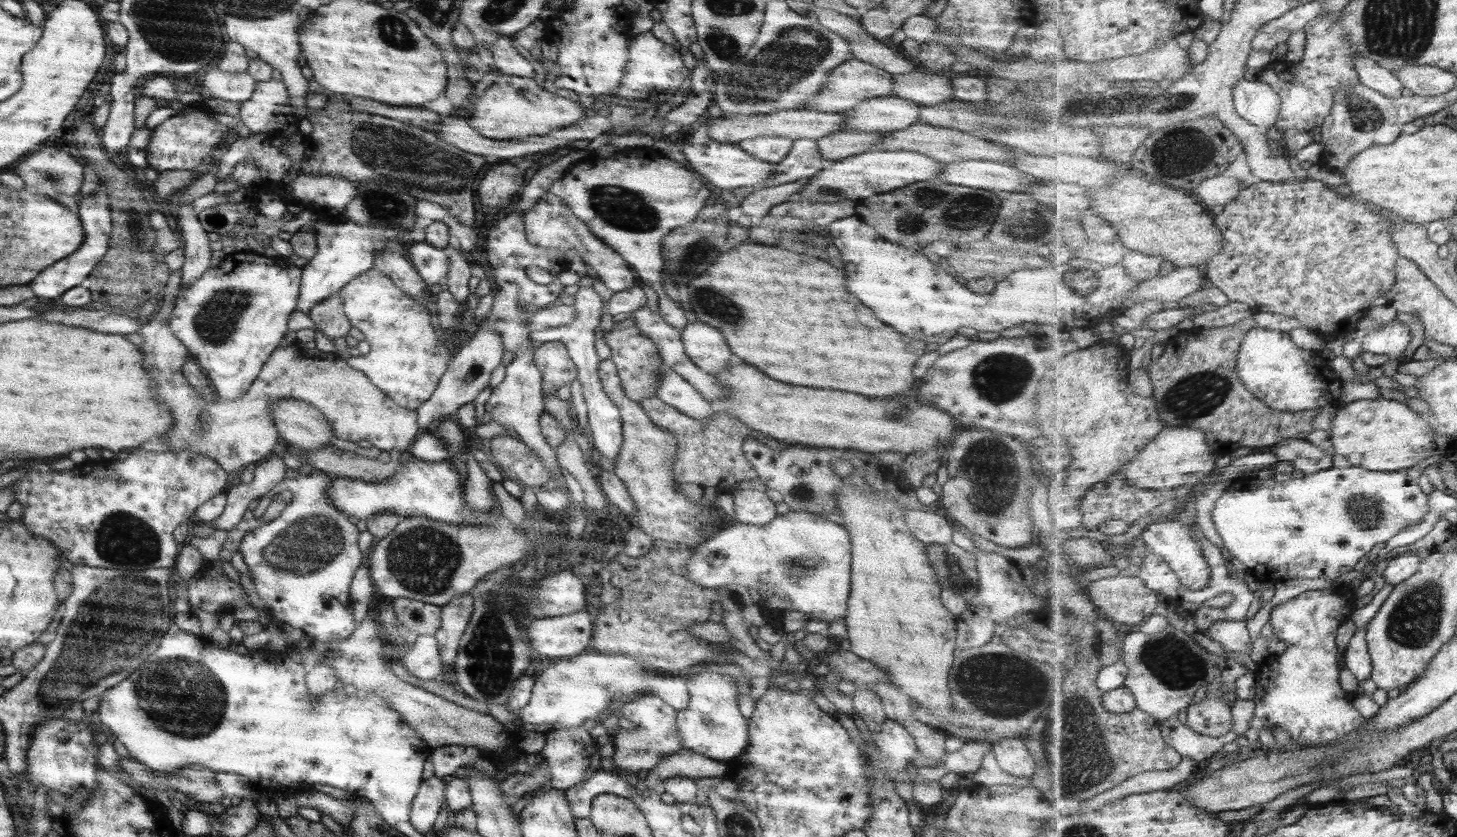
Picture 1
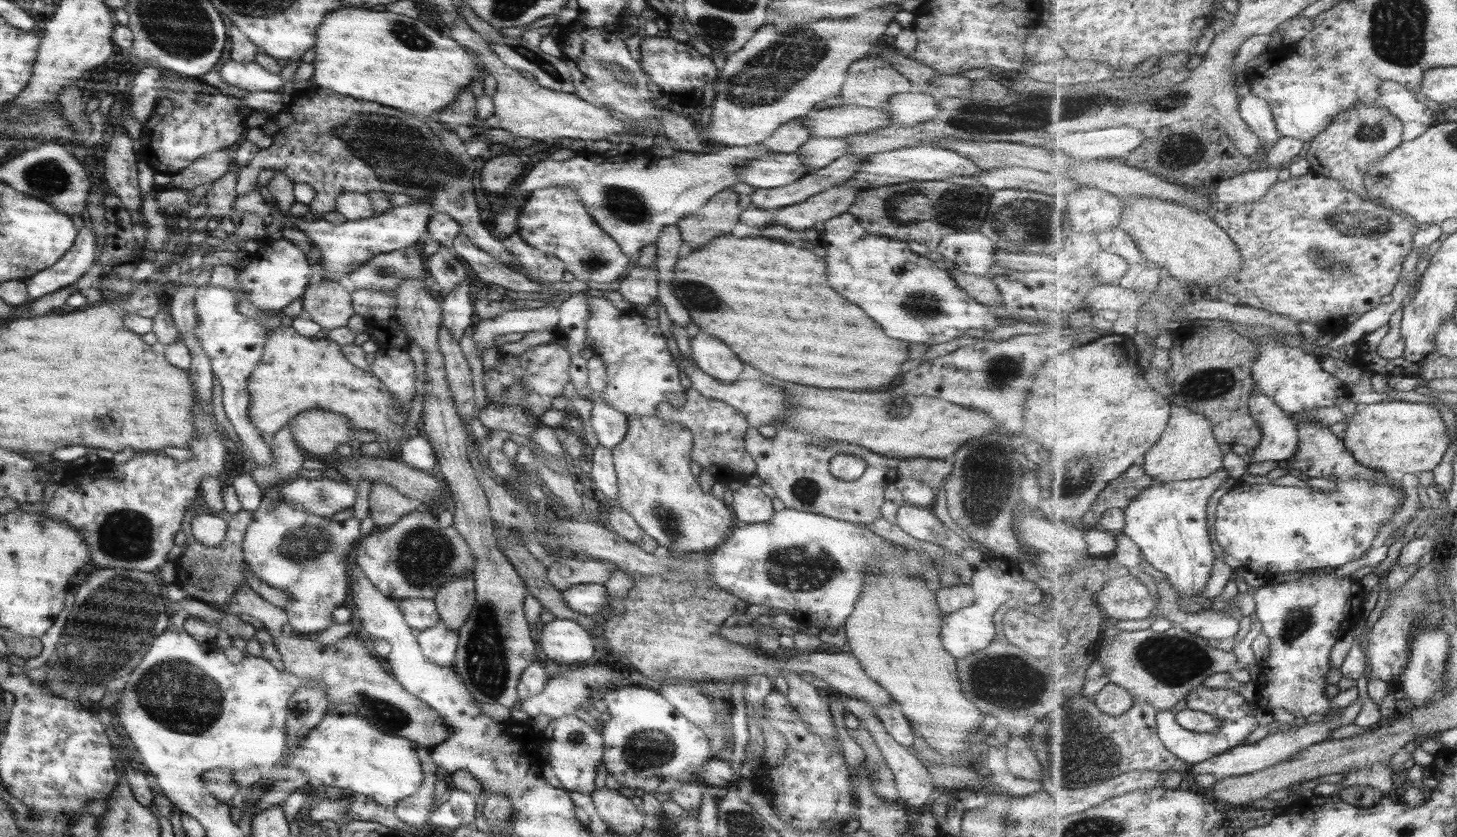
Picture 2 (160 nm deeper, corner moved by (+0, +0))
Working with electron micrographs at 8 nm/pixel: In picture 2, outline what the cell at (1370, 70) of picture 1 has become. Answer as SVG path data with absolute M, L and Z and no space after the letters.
M1384 80L1380 84L1379 104L1405 124L1410 123L1420 130L1431 127L1437 113L1419 102L1413 91L1393 80Z

